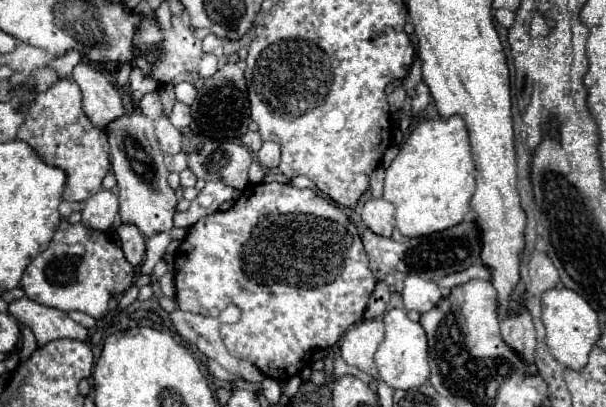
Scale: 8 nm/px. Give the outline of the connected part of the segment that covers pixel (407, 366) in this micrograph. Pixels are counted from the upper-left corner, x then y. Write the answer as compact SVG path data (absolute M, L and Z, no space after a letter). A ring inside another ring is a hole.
M389 309L383 315L385 339L375 353L375 365L379 371L379 379L385 381L393 389L415 389L421 387L429 379L429 363L427 363L427 337L419 323L407 317L405 309Z

